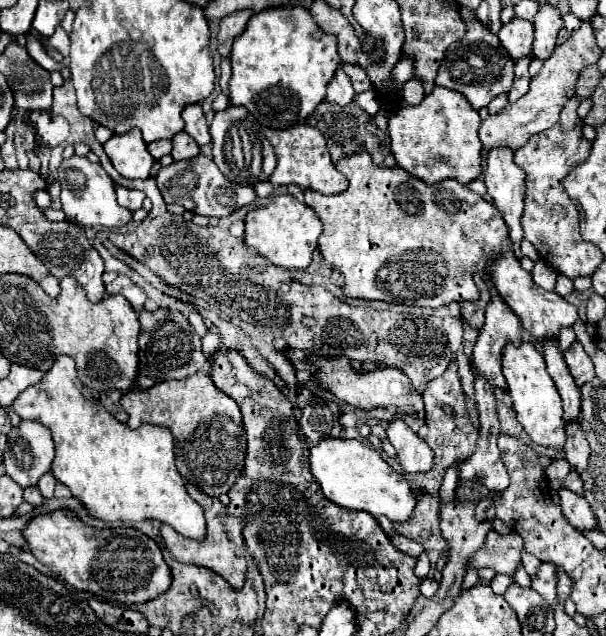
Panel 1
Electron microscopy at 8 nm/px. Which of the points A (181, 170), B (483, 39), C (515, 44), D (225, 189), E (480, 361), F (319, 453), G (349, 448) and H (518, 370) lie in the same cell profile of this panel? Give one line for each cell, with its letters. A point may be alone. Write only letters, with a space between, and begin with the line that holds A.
A D
B
C
E
F G
H

